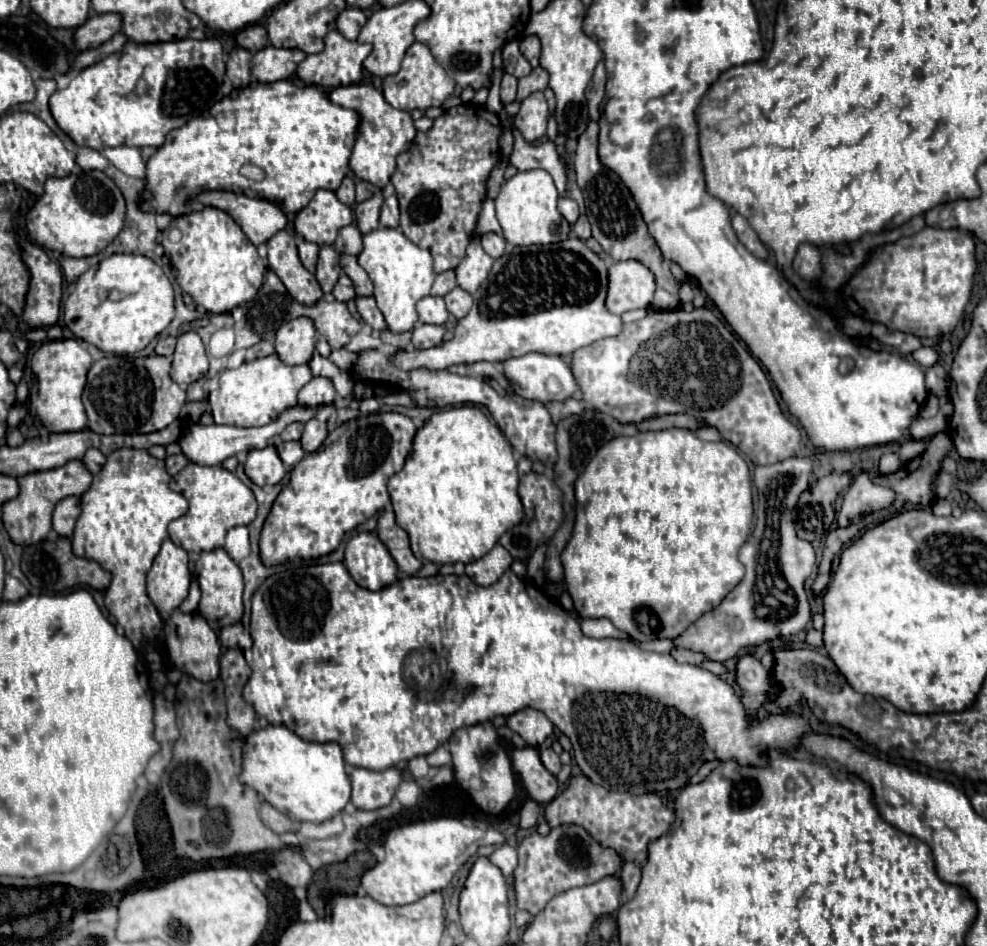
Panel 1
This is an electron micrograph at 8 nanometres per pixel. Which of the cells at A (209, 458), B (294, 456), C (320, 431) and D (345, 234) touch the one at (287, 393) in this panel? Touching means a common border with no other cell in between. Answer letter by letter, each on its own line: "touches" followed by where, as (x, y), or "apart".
A: touches (259, 425)
B: apart
C: apart
D: apart

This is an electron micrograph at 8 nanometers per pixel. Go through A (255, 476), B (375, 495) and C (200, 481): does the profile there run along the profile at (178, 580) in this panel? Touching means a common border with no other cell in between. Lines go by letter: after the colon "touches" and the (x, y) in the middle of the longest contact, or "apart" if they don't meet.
A: apart
B: apart
C: touches (179, 546)

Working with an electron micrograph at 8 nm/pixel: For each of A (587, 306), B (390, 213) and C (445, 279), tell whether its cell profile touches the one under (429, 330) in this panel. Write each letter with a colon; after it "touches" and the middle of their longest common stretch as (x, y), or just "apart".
A: touches (428, 348)
B: apart
C: apart

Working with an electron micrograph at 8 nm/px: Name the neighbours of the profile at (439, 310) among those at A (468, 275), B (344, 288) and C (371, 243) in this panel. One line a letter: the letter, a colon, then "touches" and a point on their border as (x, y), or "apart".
A: apart
B: apart
C: touches (416, 304)

